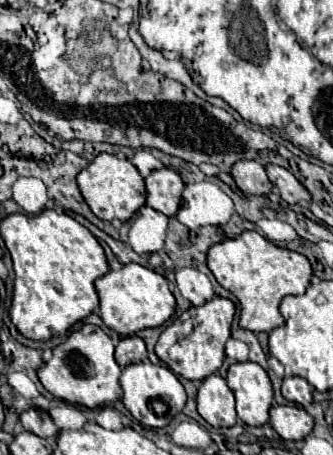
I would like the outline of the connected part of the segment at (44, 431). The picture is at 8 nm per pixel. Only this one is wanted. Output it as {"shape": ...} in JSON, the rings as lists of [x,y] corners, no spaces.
{"shape":[[[31,407],[31,409],[23,411],[19,419],[21,419],[21,425],[23,425],[25,431],[31,431],[31,433],[43,437],[43,439],[53,437],[53,435],[59,433],[59,429],[55,427],[55,423],[53,423],[53,419],[49,417],[47,411]]]}

